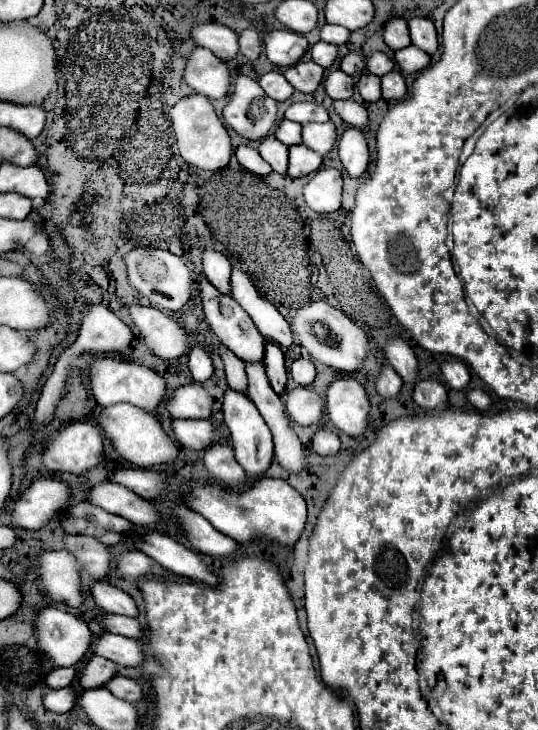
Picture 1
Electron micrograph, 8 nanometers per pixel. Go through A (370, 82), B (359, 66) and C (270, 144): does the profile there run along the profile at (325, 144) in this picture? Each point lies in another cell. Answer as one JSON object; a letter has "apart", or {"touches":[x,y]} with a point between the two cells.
{"A":"apart","B":"apart","C":"apart"}

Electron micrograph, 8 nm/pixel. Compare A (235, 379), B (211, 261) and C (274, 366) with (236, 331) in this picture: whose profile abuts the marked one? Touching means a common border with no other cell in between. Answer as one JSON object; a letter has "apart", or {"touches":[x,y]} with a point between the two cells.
{"A":{"touches":[233,353]},"B":{"touches":[216,287]},"C":{"touches":[264,352]}}

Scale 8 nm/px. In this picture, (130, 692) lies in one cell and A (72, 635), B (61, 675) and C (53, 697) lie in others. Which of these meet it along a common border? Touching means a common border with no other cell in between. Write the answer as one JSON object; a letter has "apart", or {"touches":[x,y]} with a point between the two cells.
{"A":"apart","B":"apart","C":"apart"}

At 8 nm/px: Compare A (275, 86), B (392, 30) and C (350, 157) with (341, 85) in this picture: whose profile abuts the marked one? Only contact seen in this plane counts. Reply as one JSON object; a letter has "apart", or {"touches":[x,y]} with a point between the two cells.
{"A":"apart","B":"apart","C":"apart"}

